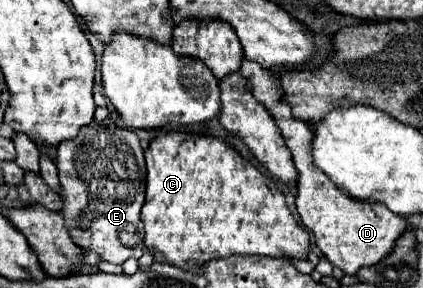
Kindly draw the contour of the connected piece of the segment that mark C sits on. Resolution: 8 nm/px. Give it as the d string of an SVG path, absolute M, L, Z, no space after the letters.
M164 130L150 142L144 154L148 168L146 204L142 206L142 222L146 232L144 244L154 254L154 262L164 262L196 272L196 268L202 264L228 256L256 254L274 258L306 258L310 234L306 228L296 224L276 180L266 178L264 172L248 162L226 140L204 134Z

